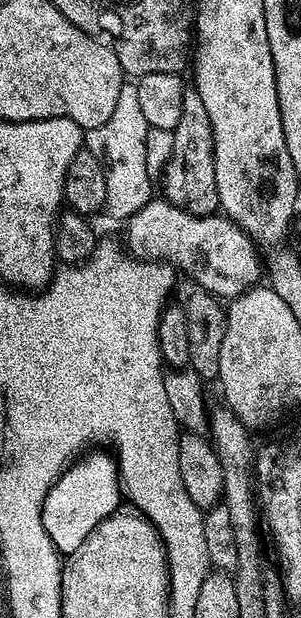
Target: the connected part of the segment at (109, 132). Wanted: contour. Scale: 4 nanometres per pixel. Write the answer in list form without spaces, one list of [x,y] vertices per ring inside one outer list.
[[[123,83],[120,98],[116,101],[116,110],[112,110],[112,118],[104,122],[104,126],[89,129],[84,136],[85,147],[104,166],[108,194],[106,195],[105,215],[125,222],[145,206],[152,198],[150,183],[152,177],[148,172],[145,139],[148,135],[148,122],[144,122],[144,114],[140,107],[140,97],[136,95],[137,83]]]

